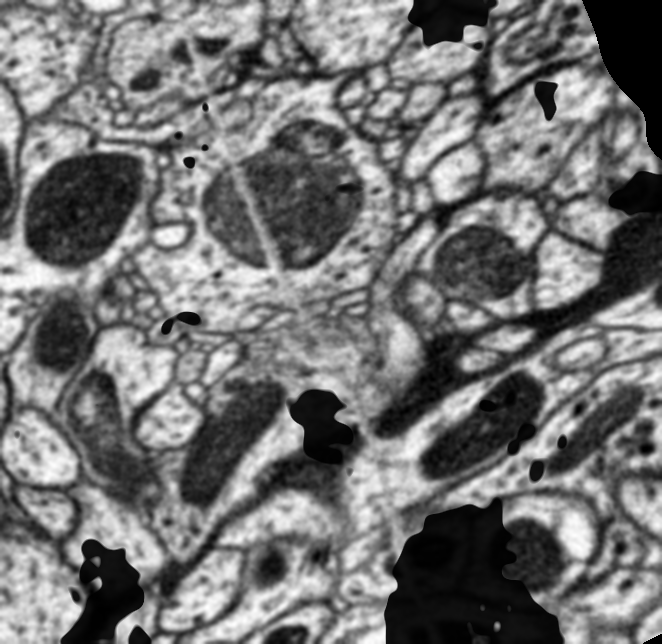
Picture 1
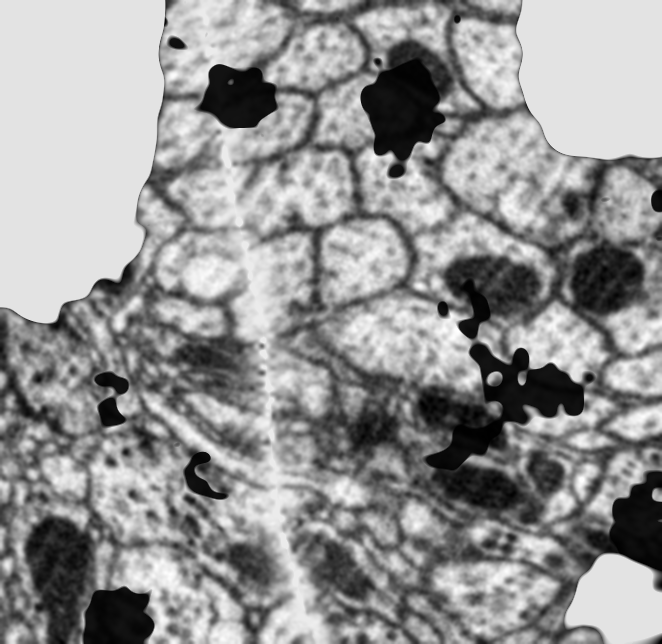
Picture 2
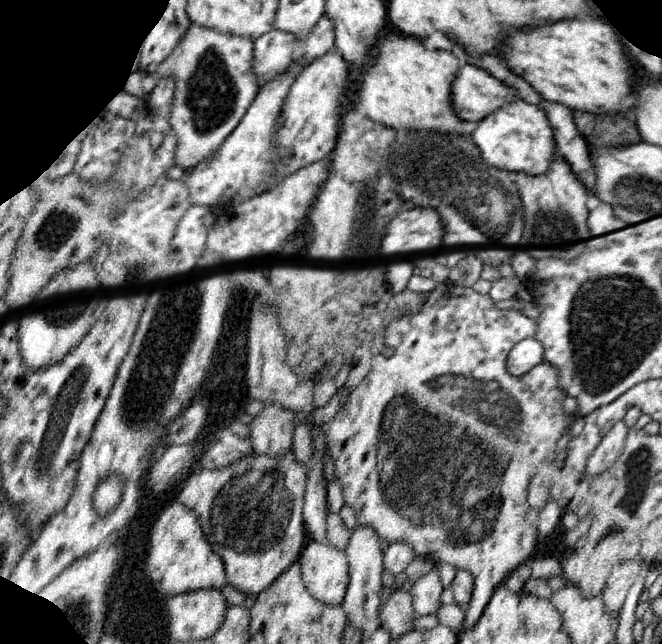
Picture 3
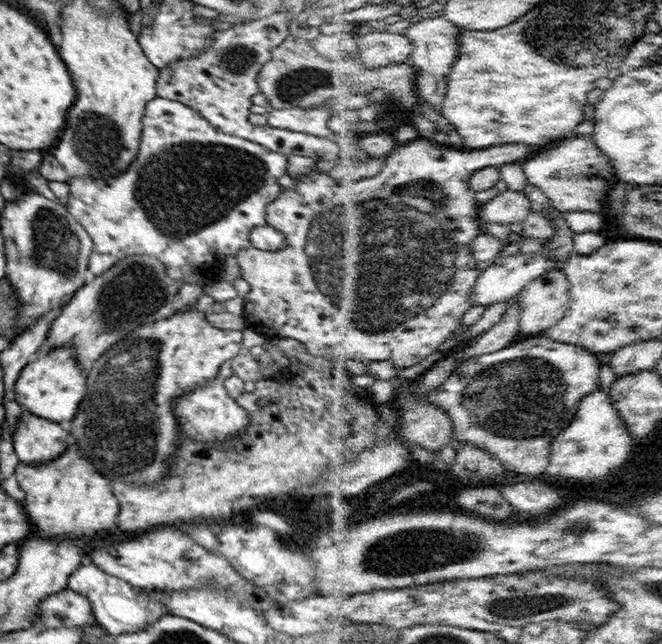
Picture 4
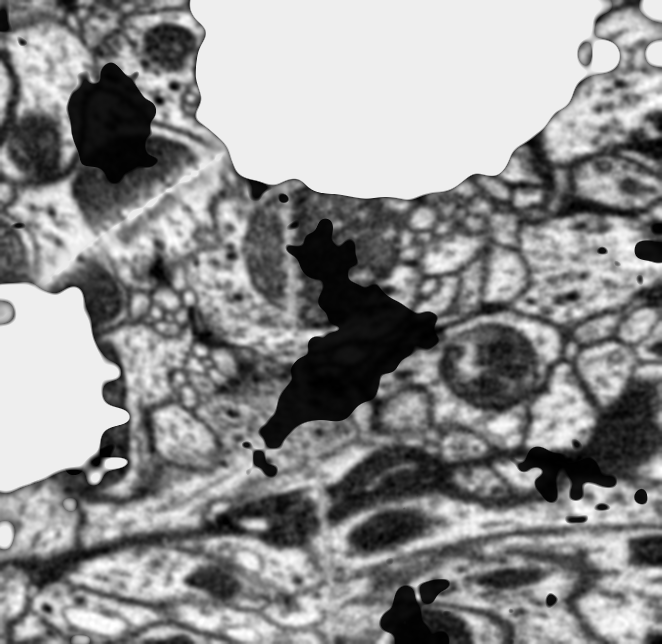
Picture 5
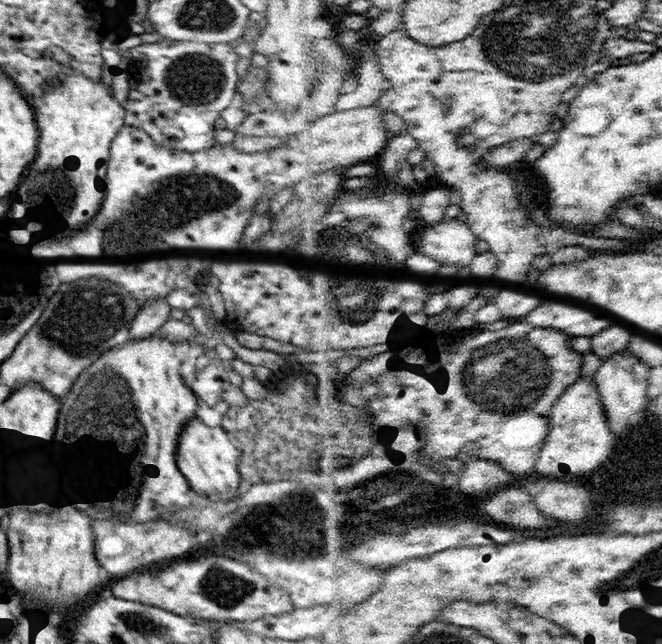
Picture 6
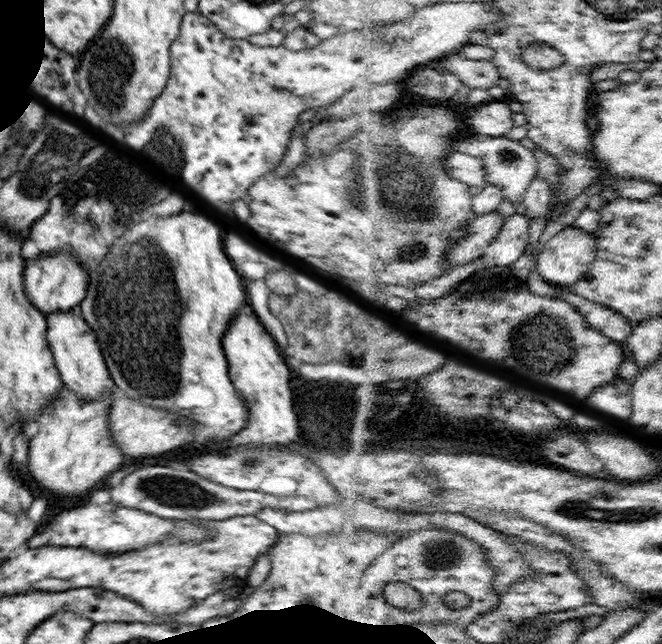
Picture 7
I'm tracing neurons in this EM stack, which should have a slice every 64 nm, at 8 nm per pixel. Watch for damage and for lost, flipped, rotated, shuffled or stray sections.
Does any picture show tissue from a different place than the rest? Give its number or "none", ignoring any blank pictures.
2

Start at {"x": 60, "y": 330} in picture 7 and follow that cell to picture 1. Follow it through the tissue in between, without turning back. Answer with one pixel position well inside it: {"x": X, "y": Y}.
{"x": 55, "y": 513}

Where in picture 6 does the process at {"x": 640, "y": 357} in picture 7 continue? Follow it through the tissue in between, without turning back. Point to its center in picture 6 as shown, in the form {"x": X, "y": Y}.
{"x": 616, "y": 339}

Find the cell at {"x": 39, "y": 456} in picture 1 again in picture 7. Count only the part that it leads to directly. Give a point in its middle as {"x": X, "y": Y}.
{"x": 59, "y": 282}

